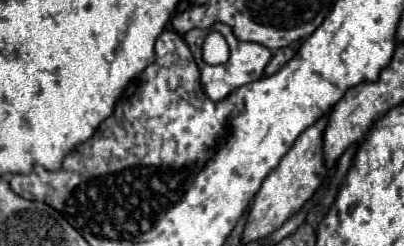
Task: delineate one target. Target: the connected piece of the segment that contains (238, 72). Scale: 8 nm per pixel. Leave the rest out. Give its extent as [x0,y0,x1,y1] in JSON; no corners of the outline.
[184,22,272,102]

